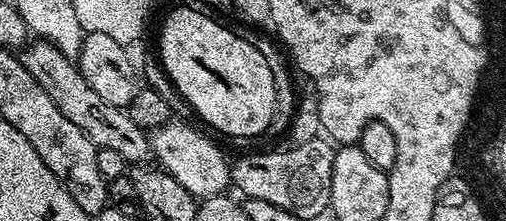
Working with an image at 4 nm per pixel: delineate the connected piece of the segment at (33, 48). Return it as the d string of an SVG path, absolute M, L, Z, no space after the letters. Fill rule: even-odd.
M33 39L20 50L19 56L23 67L31 71L31 79L51 95L51 103L79 127L91 139L91 143L98 149L117 151L127 163L145 163L150 160L151 150L146 130L137 126L130 119L125 109L117 109L111 103L103 103L91 87L87 87L87 79L83 79L76 60L69 58L55 47L50 41Z

